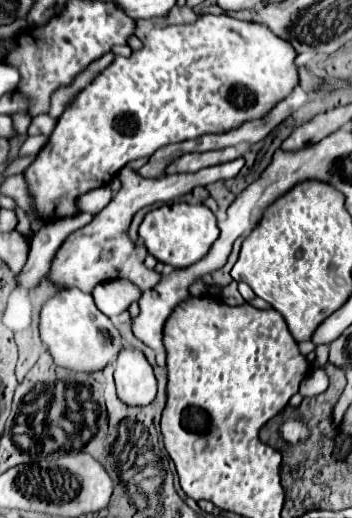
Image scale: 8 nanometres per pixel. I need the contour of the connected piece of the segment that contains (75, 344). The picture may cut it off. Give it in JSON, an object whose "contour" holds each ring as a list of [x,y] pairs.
{"contour":[[[63,288],[45,302],[39,332],[55,364],[75,372],[103,370],[123,348],[119,330],[103,312],[97,310],[93,296],[81,292],[79,288]]]}

